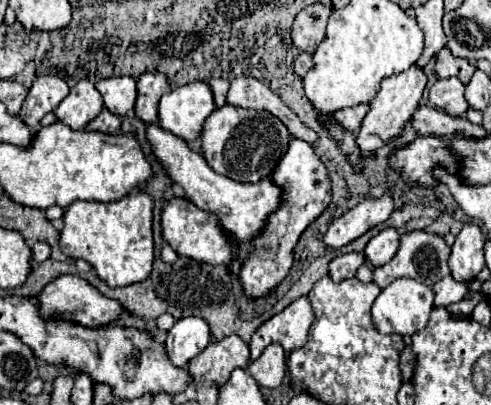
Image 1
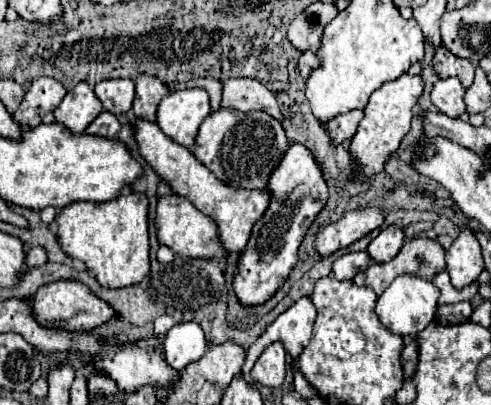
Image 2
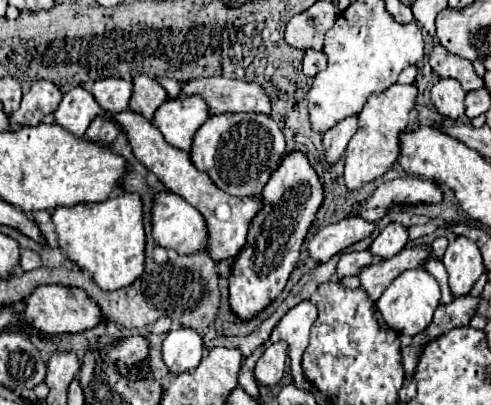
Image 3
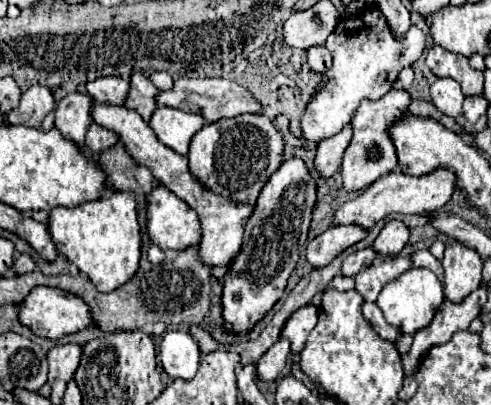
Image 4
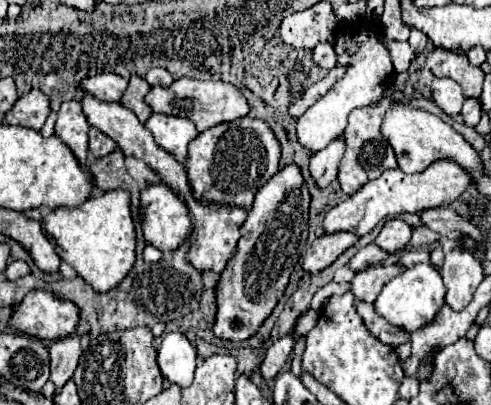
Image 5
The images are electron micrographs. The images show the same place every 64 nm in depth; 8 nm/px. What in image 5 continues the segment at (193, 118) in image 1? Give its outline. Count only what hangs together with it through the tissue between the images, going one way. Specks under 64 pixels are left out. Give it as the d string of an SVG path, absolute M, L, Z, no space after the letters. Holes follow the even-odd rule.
M152 114L144 126L152 132L160 148L164 148L168 154L172 154L178 162L184 164L188 154L188 144L198 136L190 120L178 116Z

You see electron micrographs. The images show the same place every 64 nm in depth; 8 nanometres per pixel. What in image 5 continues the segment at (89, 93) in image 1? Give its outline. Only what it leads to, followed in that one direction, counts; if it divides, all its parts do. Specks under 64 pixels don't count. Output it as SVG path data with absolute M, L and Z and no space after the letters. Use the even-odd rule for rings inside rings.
M64 102L58 110L56 136L72 150L82 168L86 168L88 154L88 130L90 124L82 114L80 102Z

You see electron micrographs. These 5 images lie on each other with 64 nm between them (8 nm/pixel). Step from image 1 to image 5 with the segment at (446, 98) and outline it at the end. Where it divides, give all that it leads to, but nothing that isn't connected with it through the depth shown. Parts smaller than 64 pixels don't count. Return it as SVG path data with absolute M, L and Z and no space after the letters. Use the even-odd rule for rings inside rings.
M434 78L434 82L432 82L432 100L440 110L444 110L450 116L456 116L456 114L460 114L464 96L462 96L460 86L454 80Z

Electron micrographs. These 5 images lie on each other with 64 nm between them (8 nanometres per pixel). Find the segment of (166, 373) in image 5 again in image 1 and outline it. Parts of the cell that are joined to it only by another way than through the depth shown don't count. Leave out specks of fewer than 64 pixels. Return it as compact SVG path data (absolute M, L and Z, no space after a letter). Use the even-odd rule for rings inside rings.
M182 318L170 330L166 338L166 352L174 366L184 368L210 344L210 330L202 318Z

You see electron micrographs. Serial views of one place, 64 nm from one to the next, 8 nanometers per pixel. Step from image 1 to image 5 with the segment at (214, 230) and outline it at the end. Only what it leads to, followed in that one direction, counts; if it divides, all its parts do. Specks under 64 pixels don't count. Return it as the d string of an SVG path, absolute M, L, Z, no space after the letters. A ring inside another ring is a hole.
M148 184L140 192L140 204L142 204L142 212L144 212L144 216L142 216L144 240L162 252L176 250L192 228L192 218L190 218L188 208L184 206L184 202L166 184Z

